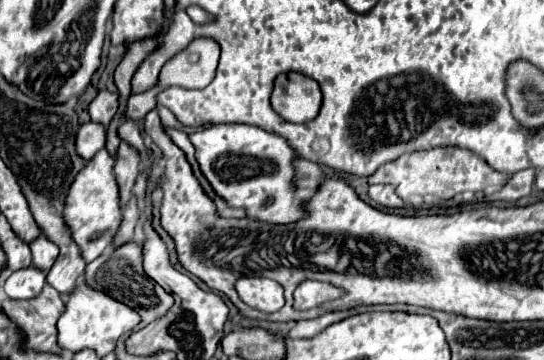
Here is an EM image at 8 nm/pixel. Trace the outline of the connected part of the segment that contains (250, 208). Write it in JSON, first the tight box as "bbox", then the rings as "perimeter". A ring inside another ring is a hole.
{"bbox":[188,123,302,225],"perimeter":[[[242,123],[210,125],[188,137],[196,149],[196,161],[204,177],[226,203],[244,207],[248,217],[280,225],[294,223],[302,217],[302,201],[294,199],[292,185],[292,159],[296,153],[282,137]]]}

